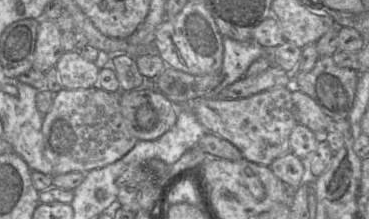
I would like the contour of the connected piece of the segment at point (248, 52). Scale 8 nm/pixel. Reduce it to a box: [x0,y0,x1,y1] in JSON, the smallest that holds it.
[211,36,269,96]

